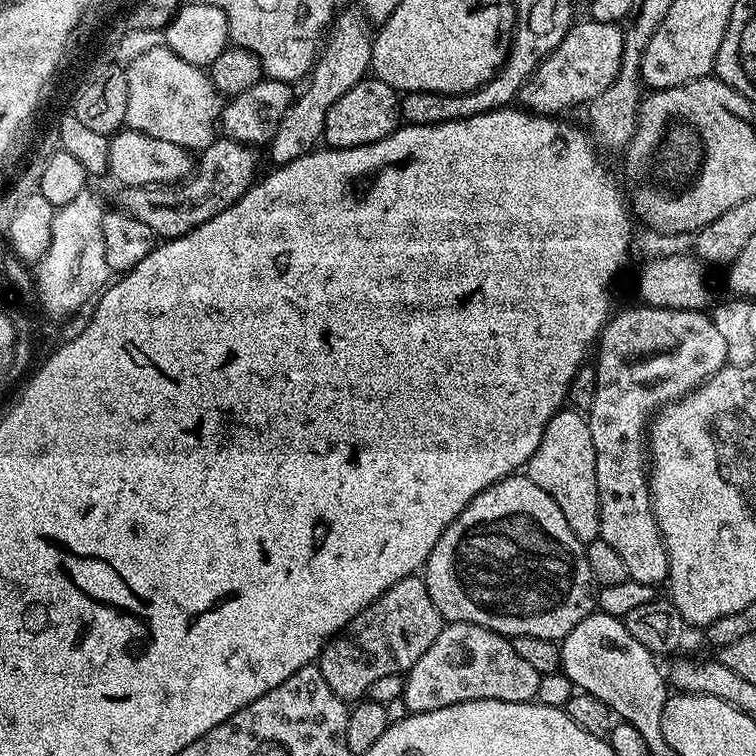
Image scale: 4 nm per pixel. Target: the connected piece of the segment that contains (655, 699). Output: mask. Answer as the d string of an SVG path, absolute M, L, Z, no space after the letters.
M594 610L559 641L559 646L560 666L564 675L570 678L573 689L602 698L621 721L642 732L647 746L660 742L664 736L662 710L670 688L662 668L660 672L656 665L657 657L626 630L621 617Z

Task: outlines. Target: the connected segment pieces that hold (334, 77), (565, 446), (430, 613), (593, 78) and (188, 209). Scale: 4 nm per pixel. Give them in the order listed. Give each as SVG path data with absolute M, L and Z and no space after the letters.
M359 7L348 8L341 16L339 13L333 19L330 31L327 33L328 45L325 48L323 45L310 73L310 79L303 85L304 93L301 96L299 93L293 99L292 105L286 110L282 122L276 127L276 132L267 145L266 151L273 160L271 162L273 165L294 162L321 143L326 126L326 114L330 114L330 106L334 106L334 102L338 102L338 98L342 98L346 90L350 90L359 80L369 75L372 66L373 35L369 21Z
M561 410L550 418L546 430L542 434L542 442L538 442L538 450L529 458L526 465L526 475L534 482L534 486L546 490L554 502L558 502L558 510L566 518L570 530L580 539L580 543L588 545L591 540L600 539L600 499L598 498L598 478L596 477L596 467L594 466L594 438L590 438L590 426L588 417L583 411L568 412Z
M419 575L402 578L402 582L394 582L390 590L386 590L366 610L362 610L347 626L325 644L318 657L318 667L322 678L326 678L326 686L338 694L345 702L356 702L367 697L368 688L378 682L378 678L386 678L386 674L395 676L407 673L409 668L434 646L434 638L445 626L445 619L434 606L430 594L426 590L423 579Z
M591 18L573 23L571 30L558 42L558 46L547 56L538 67L530 74L530 78L521 86L518 100L529 112L538 112L542 116L556 116L564 114L567 108L576 108L587 105L588 101L598 98L620 69L622 50L624 49L624 29L619 23L598 22Z
M218 138L210 146L206 146L194 164L192 175L174 184L148 184L119 189L116 200L119 211L146 222L157 237L174 240L176 237L202 226L202 222L210 222L222 210L234 206L238 198L247 194L258 179L256 171L260 168L260 156L255 147L243 144L241 140Z

